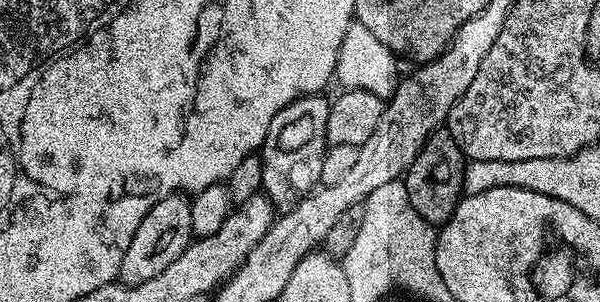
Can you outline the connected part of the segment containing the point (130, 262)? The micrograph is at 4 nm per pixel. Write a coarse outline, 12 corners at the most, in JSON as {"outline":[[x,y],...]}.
{"outline":[[162,197],[122,257],[126,286],[153,280],[194,239],[191,198]]}

